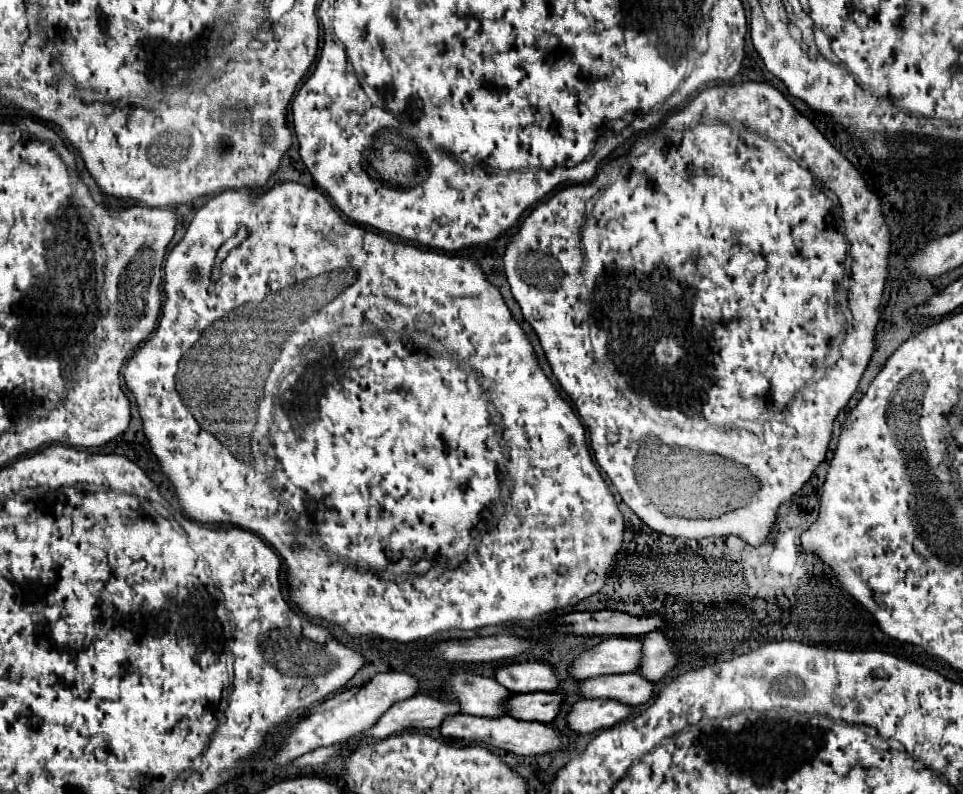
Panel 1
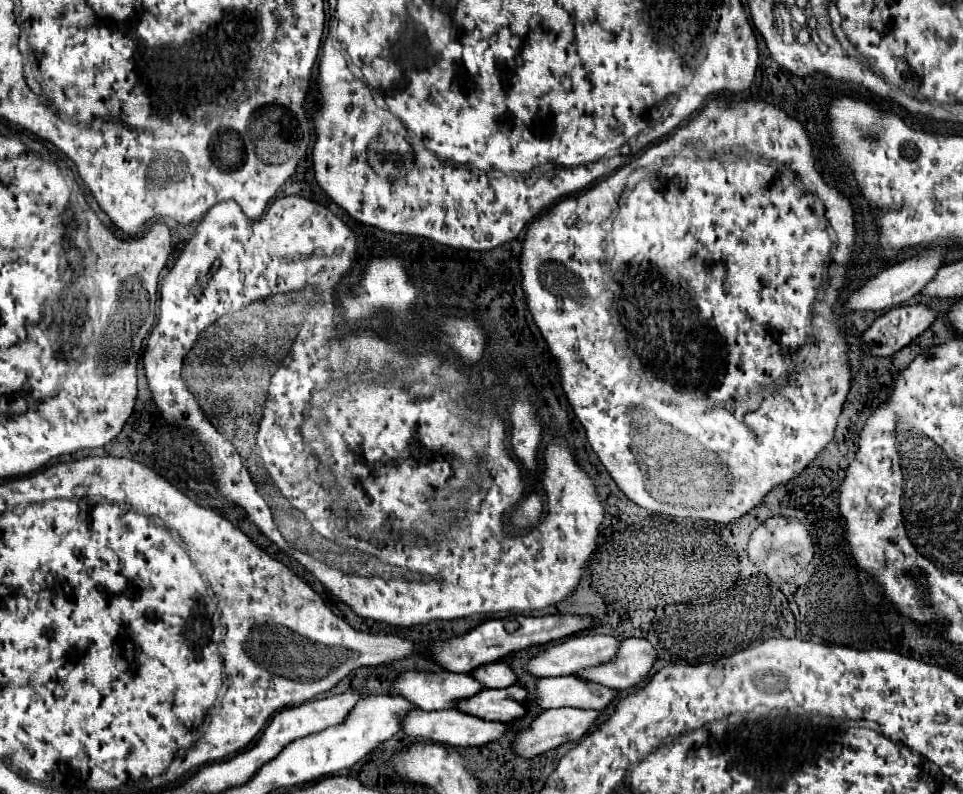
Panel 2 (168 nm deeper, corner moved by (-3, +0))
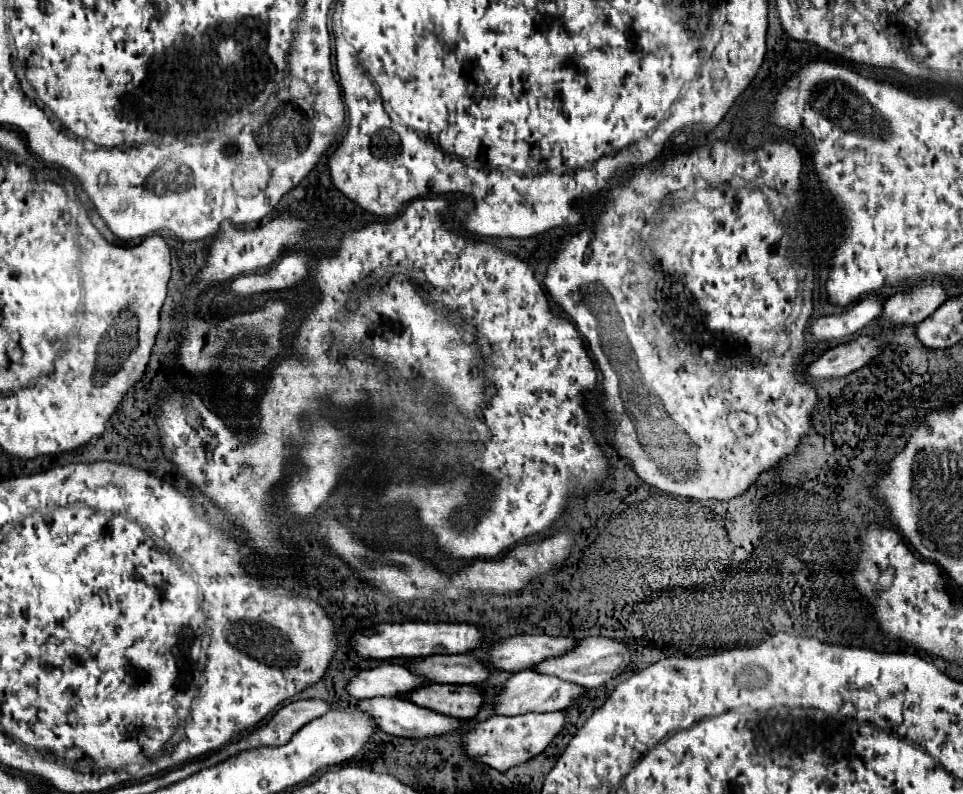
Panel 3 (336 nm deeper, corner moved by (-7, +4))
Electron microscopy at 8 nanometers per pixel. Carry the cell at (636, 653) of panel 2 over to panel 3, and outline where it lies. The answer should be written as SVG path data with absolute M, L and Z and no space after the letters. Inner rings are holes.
M584 638L572 650L536 664L534 672L550 674L560 680L580 684L584 688L598 688L598 686L606 684L610 678L620 676L628 668L628 664L630 664L630 652L626 650L624 644L620 644L616 640L608 640L608 638Z

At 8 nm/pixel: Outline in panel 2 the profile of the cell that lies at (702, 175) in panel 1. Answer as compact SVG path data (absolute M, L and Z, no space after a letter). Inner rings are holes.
M725 98L712 99L686 124L675 129L670 136L652 144L650 148L648 146L638 159L637 157L634 158L632 166L623 166L624 168L620 167L620 170L616 170L612 176L600 180L596 186L560 200L542 218L536 218L528 226L526 238L522 244L522 254L520 254L522 290L524 290L524 296L528 302L528 310L534 318L536 326L540 328L540 332L548 344L550 354L556 360L556 368L560 374L562 388L568 396L568 402L570 402L574 414L578 416L578 420L582 422L582 426L586 428L586 436L588 436L592 450L598 454L600 462L606 466L606 470L610 472L610 476L614 478L618 488L634 504L646 508L650 512L662 514L662 516L696 518L696 520L710 520L710 522L718 522L718 524L730 524L730 522L742 518L744 514L748 514L750 510L754 510L770 490L774 490L776 486L784 486L784 484L792 482L796 476L800 476L808 468L808 464L812 464L812 460L834 438L834 428L836 428L838 416L842 412L842 406L846 402L846 396L850 392L850 380L852 380L852 366L850 366L850 358L848 358L850 346L848 346L846 334L842 330L842 326L844 326L842 317L836 315L833 310L838 297L841 295L841 292L837 290L837 275L833 274L831 278L833 280L830 279L832 286L835 285L836 287L829 287L828 289L828 304L818 304L816 299L818 292L822 289L824 270L826 267L829 267L829 270L835 270L832 268L832 261L834 261L832 258L835 253L836 268L848 268L848 264L850 264L850 256L852 256L852 250L856 244L856 234L858 234L856 222L854 222L854 208L852 208L850 198L846 198L836 186L830 186L828 182L824 182L822 174L816 168L814 146L812 146L812 140L810 140L806 128L796 118L788 116L780 106L762 100L734 100L734 102L729 103ZM768 160L776 160L776 162L768 162ZM782 164L796 172L796 176L802 180L802 184L808 192L804 192L800 188L798 178L786 176L784 172L774 174L774 168L784 168ZM636 166L638 167L637 173L645 173L645 175L635 175ZM630 172L634 172L634 174L630 176ZM620 186L622 186L622 190L626 188L626 192L623 192L621 196ZM633 186L634 188L632 188ZM618 196L620 196L620 200L618 200ZM616 200L618 200L618 210L615 210ZM824 206L826 206L826 217ZM608 216L610 217L608 218ZM606 218L608 219L606 220ZM828 222L832 227L829 226ZM600 224L602 224L601 228ZM612 228L614 228L612 234L614 234L614 244L616 244L616 258L614 258L615 247L610 239ZM604 242L607 242L608 259L606 262L604 262L606 260ZM550 252L552 252L552 266L550 266ZM602 262L604 263L602 264ZM602 268L605 268L605 274L602 272ZM566 270L568 270L568 274L566 274ZM604 275L615 276L615 281L618 281L619 286L615 288L613 281L607 283ZM607 284L609 288L607 288L606 295ZM608 289L612 294L614 293L614 298L609 296ZM814 302L816 302L816 306L814 306ZM812 310L814 310L814 320L812 320ZM812 328L814 328L814 332L812 332ZM814 336L816 336L816 343L814 343ZM810 344L814 344L814 346ZM806 345L809 351L805 360L796 364L796 356L800 356L800 352L804 350ZM710 354L712 354L712 372L710 372ZM792 372L796 372L796 374L792 374ZM726 376L728 376L728 382L726 382ZM788 378L792 382L786 382ZM770 392L776 394L776 404L770 404L772 408L768 404L760 404L758 410L746 412L744 422L748 426L744 422L738 422L732 416L732 412L728 412L730 408L736 406L736 402L742 402L742 398L748 394L756 394L756 396L766 394L768 396ZM660 402L664 402L664 404L660 404ZM756 432L762 434L762 438L758 438Z

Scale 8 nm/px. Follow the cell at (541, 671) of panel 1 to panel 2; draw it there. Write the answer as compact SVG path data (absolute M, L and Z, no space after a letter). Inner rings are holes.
M492 662L492 664L478 666L476 670L472 670L472 674L474 674L476 680L480 680L482 684L484 684L484 682L498 684L498 686L488 684L486 688L508 688L510 684L516 684L516 682L518 682L516 672L514 672L514 670L510 668L510 664L506 664L506 662Z

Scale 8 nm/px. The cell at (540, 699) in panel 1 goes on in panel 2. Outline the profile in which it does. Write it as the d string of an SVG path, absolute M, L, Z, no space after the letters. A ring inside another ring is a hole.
M514 684L502 690L490 690L486 688L480 692L480 696L474 696L472 700L466 700L460 710L466 714L476 714L484 720L498 720L498 722L512 722L522 720L526 716L526 704L528 690Z

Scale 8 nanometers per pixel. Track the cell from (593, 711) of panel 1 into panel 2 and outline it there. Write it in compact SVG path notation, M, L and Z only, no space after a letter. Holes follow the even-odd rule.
M580 708L546 710L532 722L528 730L516 734L516 752L524 758L532 758L546 750L558 748L560 744L580 740L590 730L590 726L600 718L600 714L600 710Z

